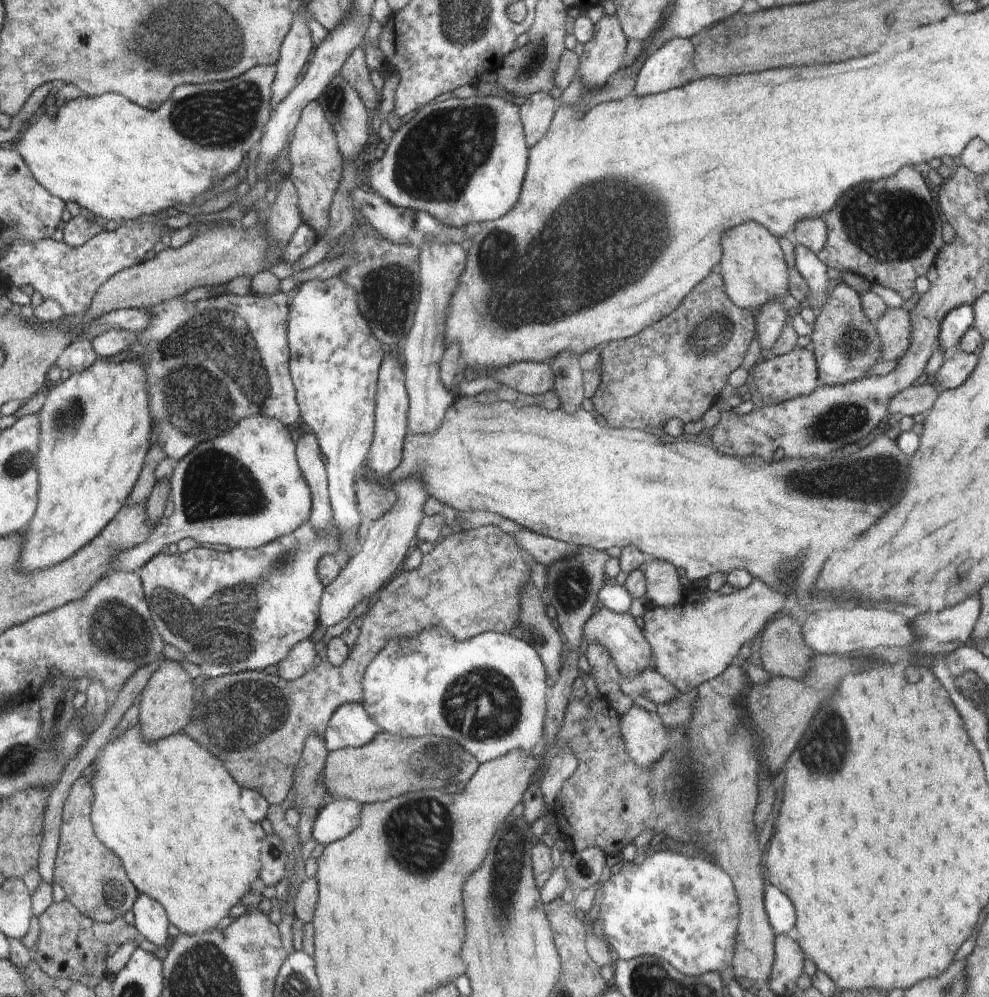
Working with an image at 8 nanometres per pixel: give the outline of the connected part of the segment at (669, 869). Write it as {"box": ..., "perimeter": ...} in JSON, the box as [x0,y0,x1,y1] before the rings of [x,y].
{"box":[597,850,739,976],"perimeter":[[[666,850],[654,852],[647,856],[641,863],[634,864],[634,862],[623,862],[622,868],[617,874],[612,874],[610,878],[602,885],[600,891],[602,892],[600,898],[600,908],[597,918],[602,922],[602,928],[598,928],[604,936],[608,946],[614,949],[616,958],[628,961],[636,959],[638,956],[656,956],[660,960],[666,960],[668,964],[678,969],[680,973],[685,976],[699,976],[710,972],[722,972],[728,970],[732,966],[732,958],[734,958],[734,950],[736,950],[736,936],[739,934],[739,898],[735,892],[735,884],[726,872],[712,858],[686,858],[682,854],[672,854],[672,851]]]}

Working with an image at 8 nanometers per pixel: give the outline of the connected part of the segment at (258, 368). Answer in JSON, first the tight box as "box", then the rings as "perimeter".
{"box":[92,292,300,462],"perimeter":[[[278,292],[272,296],[244,296],[221,294],[189,302],[184,297],[168,300],[146,308],[152,314],[152,322],[140,334],[124,330],[108,330],[92,340],[97,356],[116,356],[126,352],[127,358],[142,360],[148,386],[148,408],[156,418],[156,444],[173,462],[178,462],[208,440],[214,440],[248,418],[268,416],[280,420],[284,426],[294,424],[300,418],[294,381],[291,379],[291,352],[287,343],[290,327],[290,296],[293,293]]]}

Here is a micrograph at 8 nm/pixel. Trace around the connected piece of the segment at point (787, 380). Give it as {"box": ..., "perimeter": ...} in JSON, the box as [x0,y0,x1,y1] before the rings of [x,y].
{"box":[752,347,821,406],"perimeter":[[[795,347],[787,354],[769,356],[764,362],[752,368],[758,392],[765,406],[782,404],[786,400],[806,396],[821,385],[814,354],[806,348]]]}

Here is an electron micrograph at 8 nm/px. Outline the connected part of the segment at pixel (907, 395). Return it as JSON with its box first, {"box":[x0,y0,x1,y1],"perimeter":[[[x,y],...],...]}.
{"box":[888,382,938,416],"perimeter":[[[928,382],[922,386],[912,386],[900,392],[891,403],[888,404],[888,412],[902,414],[902,416],[912,416],[917,414],[928,414],[934,406],[938,396],[934,386]]]}

